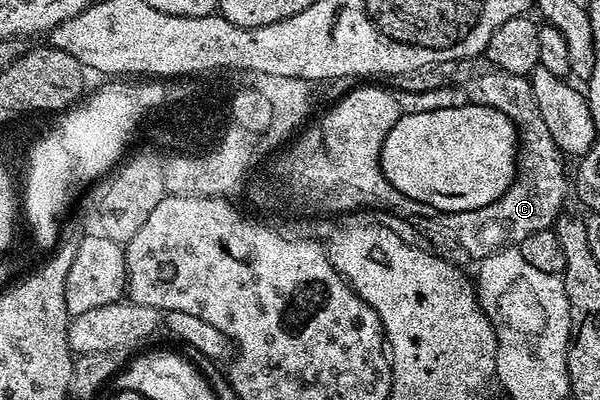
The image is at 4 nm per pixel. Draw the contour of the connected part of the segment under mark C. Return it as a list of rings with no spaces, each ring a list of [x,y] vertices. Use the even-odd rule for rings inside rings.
[[[526,96],[524,140],[526,152],[534,152],[534,164],[526,164],[526,176],[522,176],[522,180],[514,179],[508,191],[488,207],[445,217],[450,227],[454,228],[458,224],[458,233],[452,238],[453,243],[465,248],[472,260],[481,260],[505,248],[517,247],[532,234],[549,231],[563,211],[562,204],[568,194],[566,155],[556,146],[548,126],[534,120],[534,108],[539,108],[534,103],[536,100]]]

